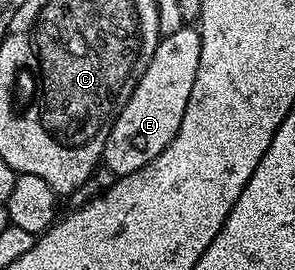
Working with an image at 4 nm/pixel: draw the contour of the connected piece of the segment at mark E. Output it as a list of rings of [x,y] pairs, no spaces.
[[[182,26],[175,34],[162,36],[143,78],[137,80],[131,98],[121,107],[109,131],[101,159],[114,177],[147,166],[179,134],[179,122],[183,122],[183,110],[187,110],[187,98],[191,98],[191,86],[195,86],[200,57],[201,33],[196,27]]]

